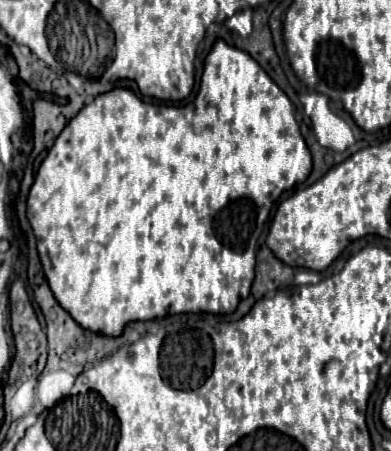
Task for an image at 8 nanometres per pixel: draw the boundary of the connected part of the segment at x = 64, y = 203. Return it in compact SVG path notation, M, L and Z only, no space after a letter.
M217 39L209 55L205 57L201 87L195 95L195 103L183 107L151 105L143 103L129 89L111 89L97 95L89 105L85 105L65 125L53 147L47 151L47 157L43 159L27 197L27 219L37 237L37 249L44 275L61 307L81 327L117 337L129 321L147 321L163 317L167 313L233 313L237 309L237 303L249 295L255 277L257 237L269 219L273 203L283 191L289 191L297 183L303 183L311 170L311 153L301 137L289 97L271 81L271 77L257 65L257 61L249 53L227 45L223 39Z

